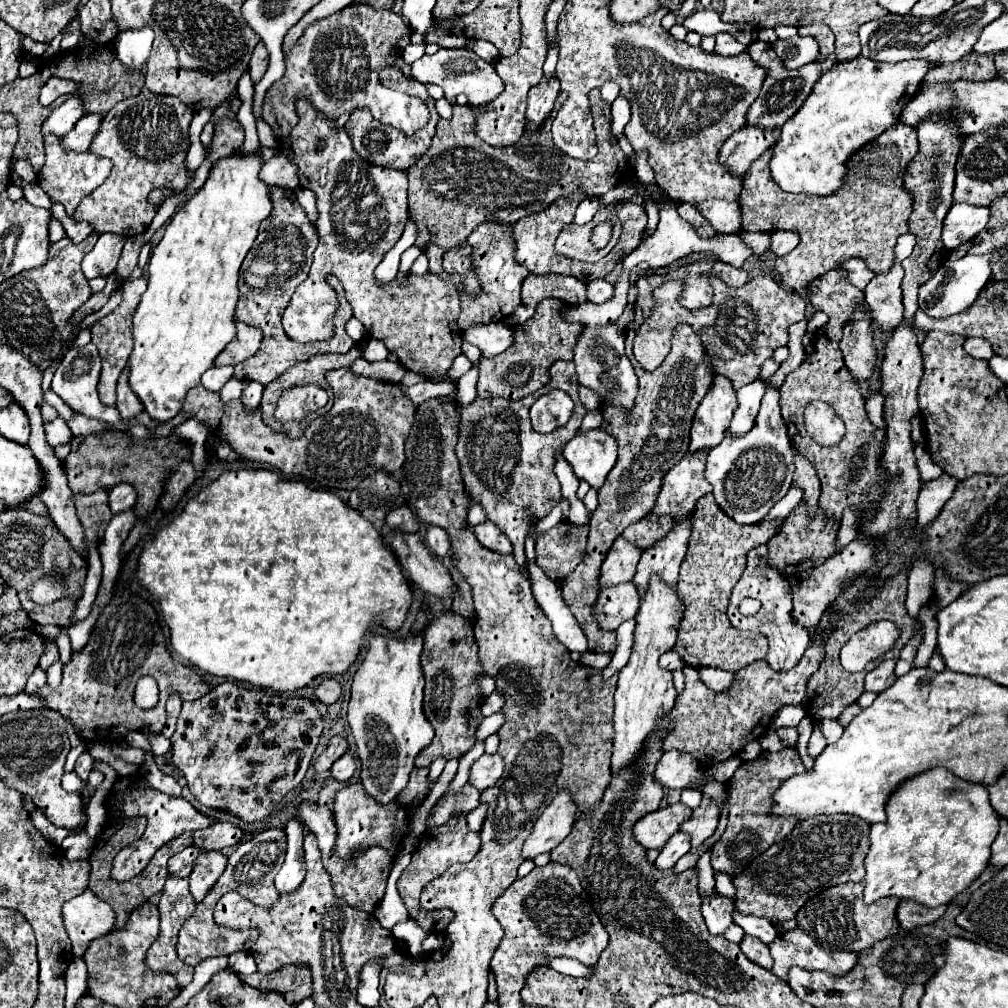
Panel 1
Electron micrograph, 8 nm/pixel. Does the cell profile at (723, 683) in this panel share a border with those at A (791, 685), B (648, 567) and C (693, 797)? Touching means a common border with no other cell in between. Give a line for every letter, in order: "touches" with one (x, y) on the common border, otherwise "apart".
A: touches (710, 687)
B: apart
C: apart

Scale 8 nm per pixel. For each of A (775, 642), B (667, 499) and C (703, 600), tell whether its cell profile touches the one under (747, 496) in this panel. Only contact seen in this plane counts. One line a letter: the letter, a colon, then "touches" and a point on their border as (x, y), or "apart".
A: apart
B: touches (704, 472)
C: touches (731, 517)

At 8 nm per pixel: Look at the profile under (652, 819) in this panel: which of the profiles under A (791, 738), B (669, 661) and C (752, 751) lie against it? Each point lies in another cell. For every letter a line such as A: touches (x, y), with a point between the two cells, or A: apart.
A: apart
B: apart
C: apart

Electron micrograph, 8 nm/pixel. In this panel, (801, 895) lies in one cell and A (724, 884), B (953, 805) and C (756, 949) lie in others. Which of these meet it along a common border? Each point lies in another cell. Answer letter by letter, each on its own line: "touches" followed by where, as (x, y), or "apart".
A: touches (735, 889)
B: touches (867, 853)
C: apart

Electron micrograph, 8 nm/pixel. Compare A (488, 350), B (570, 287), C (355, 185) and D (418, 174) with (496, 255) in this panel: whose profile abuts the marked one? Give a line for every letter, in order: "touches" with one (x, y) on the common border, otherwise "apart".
A: touches (485, 323)
B: touches (520, 295)
C: touches (460, 310)
D: touches (471, 258)

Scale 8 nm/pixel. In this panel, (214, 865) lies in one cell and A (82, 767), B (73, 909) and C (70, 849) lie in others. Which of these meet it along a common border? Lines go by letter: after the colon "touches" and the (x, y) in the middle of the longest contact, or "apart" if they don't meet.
A: apart
B: apart
C: apart

